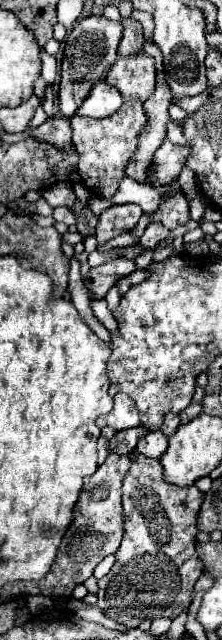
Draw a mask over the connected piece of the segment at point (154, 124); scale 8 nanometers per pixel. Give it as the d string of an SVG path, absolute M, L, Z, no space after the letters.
M145 42L147 56L153 56L155 68L157 68L157 86L153 96L143 104L147 124L141 130L139 144L135 154L131 156L131 162L127 164L127 176L135 182L145 182L147 168L151 164L151 158L155 150L165 142L167 138L167 124L169 124L169 104L171 104L171 90L165 82L163 74L163 56L161 50L153 42Z

